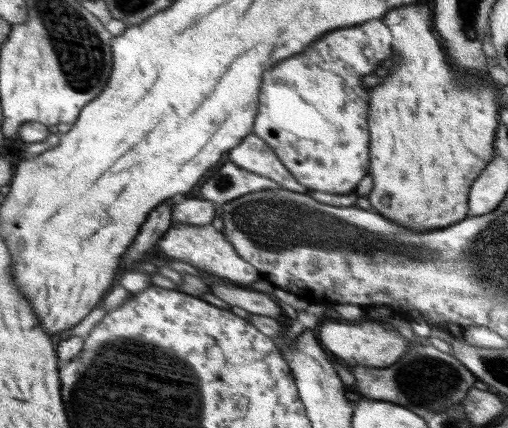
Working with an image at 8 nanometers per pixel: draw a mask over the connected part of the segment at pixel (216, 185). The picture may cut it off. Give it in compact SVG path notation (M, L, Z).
M227 162L219 171L215 171L215 177L211 175L203 185L201 185L201 198L217 201L217 203L227 203L232 199L237 199L242 195L266 189L283 188L271 179L257 175L252 171L247 171L233 162Z

